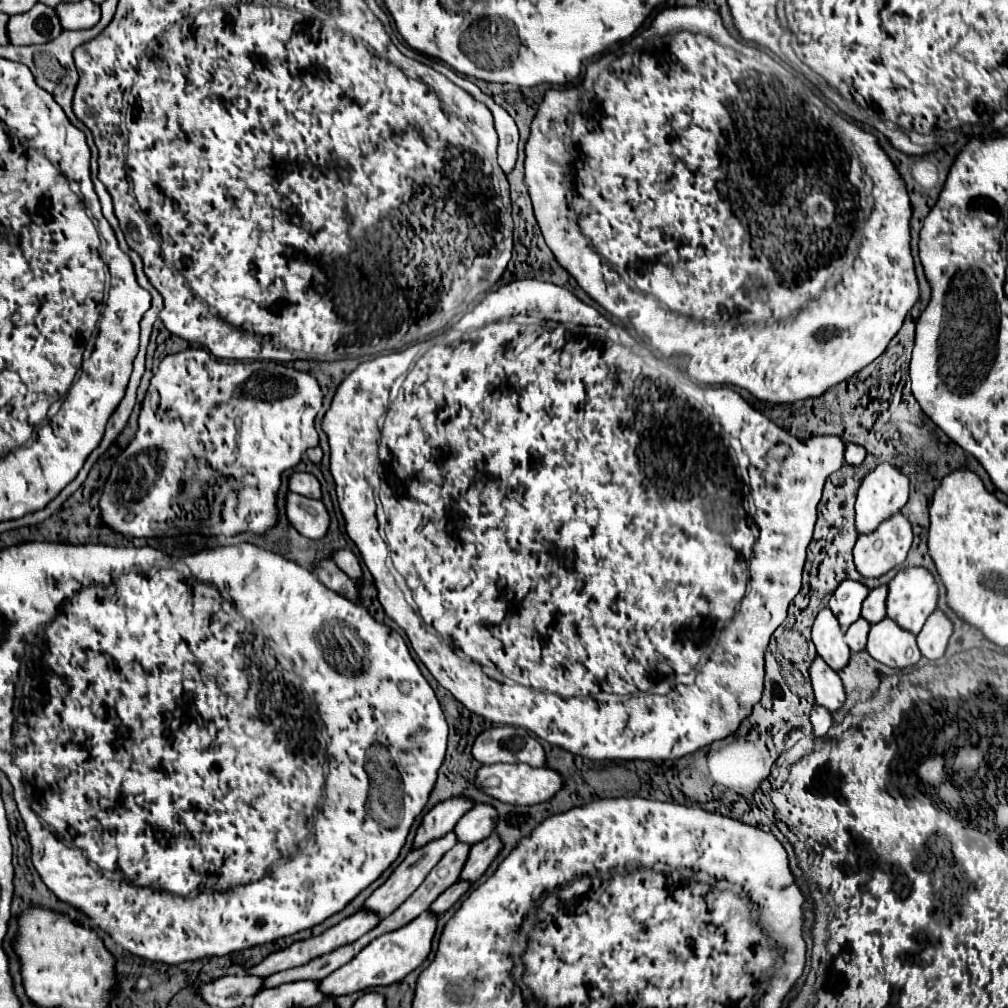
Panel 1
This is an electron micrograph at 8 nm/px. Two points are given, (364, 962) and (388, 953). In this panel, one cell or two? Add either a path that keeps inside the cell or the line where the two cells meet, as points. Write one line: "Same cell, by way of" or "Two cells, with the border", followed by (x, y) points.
Same cell, by way of (380, 961)

